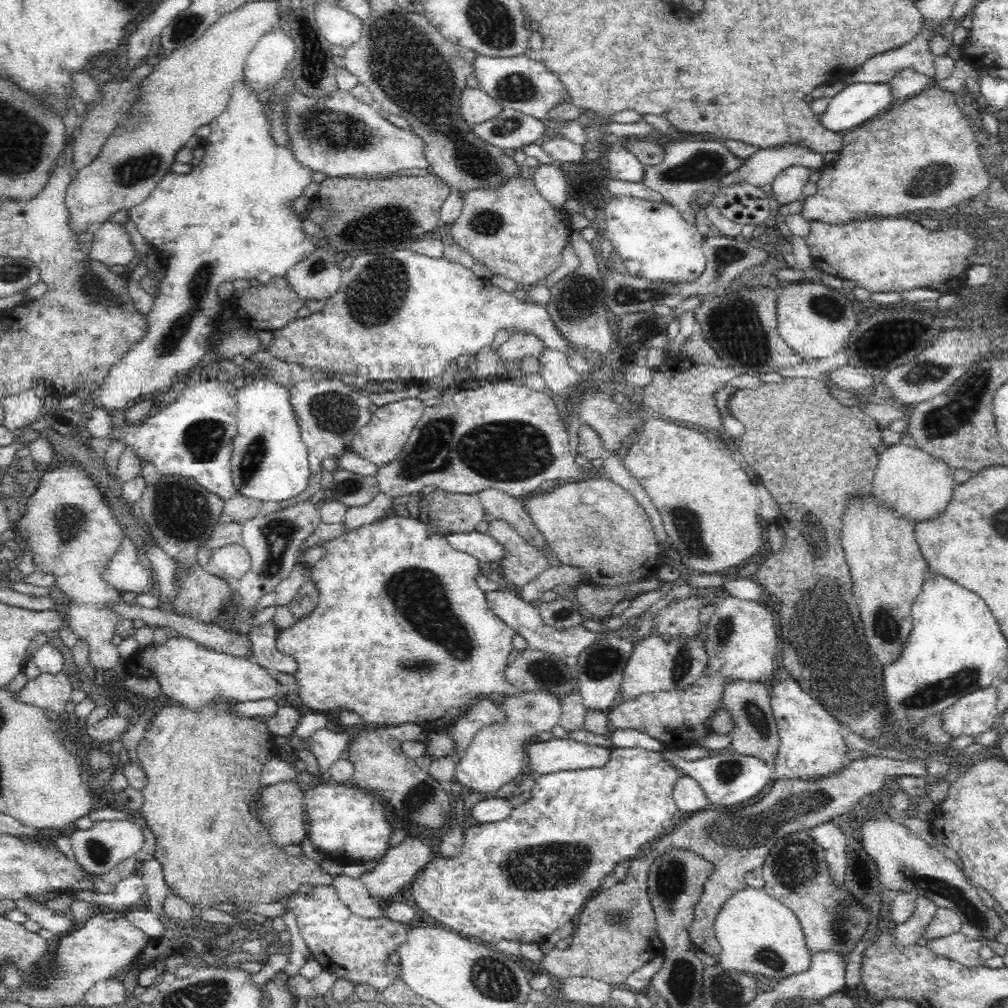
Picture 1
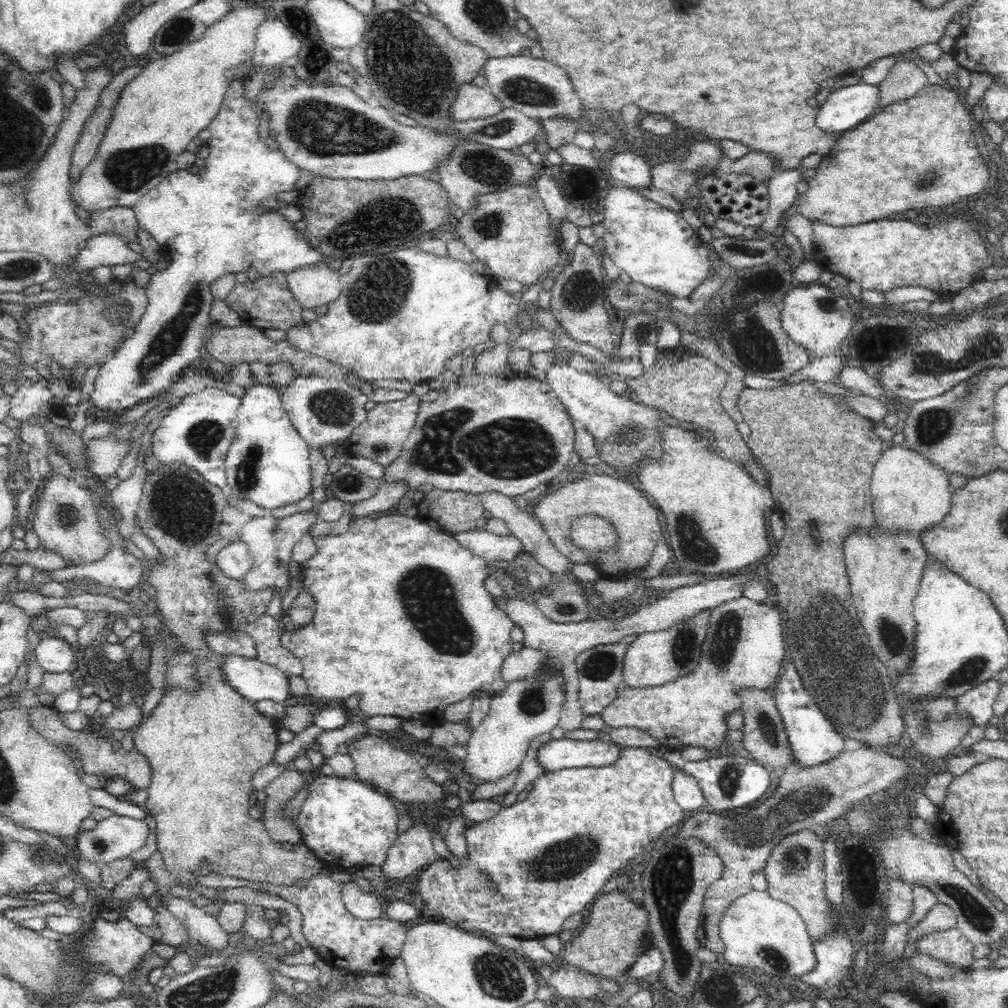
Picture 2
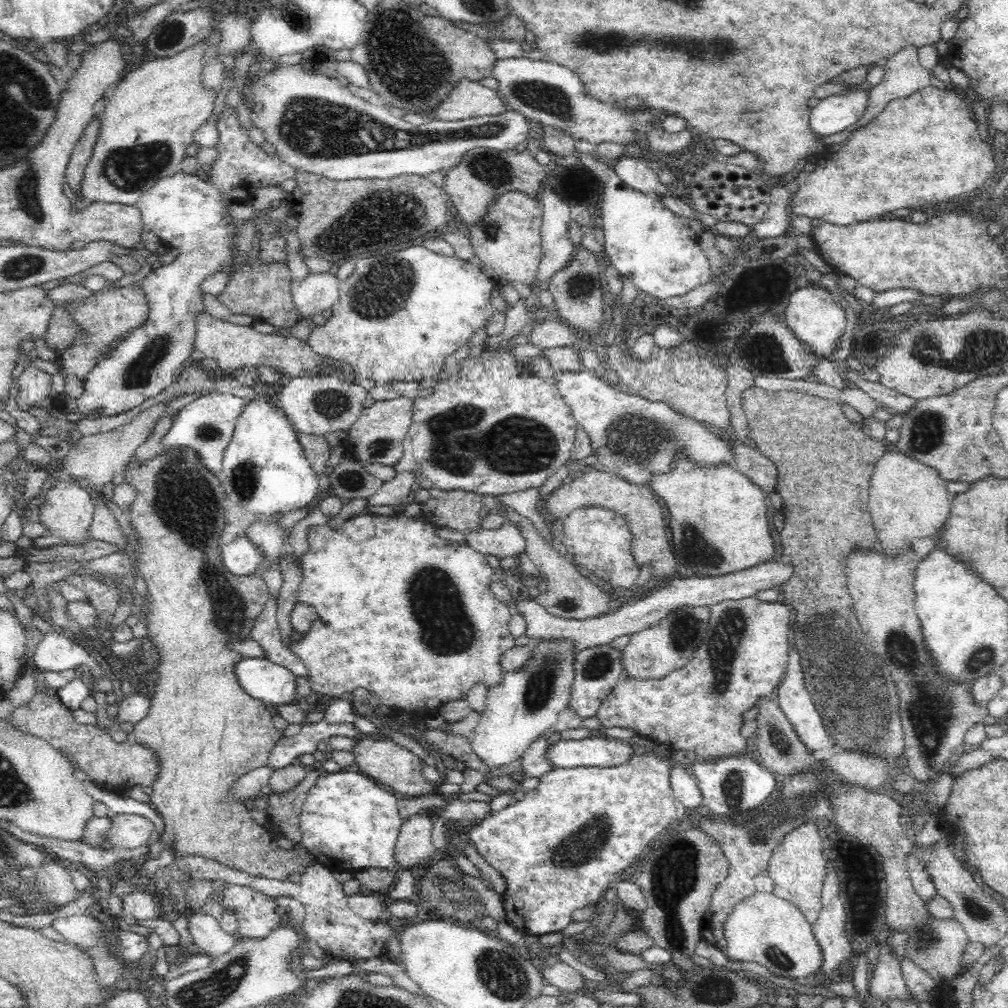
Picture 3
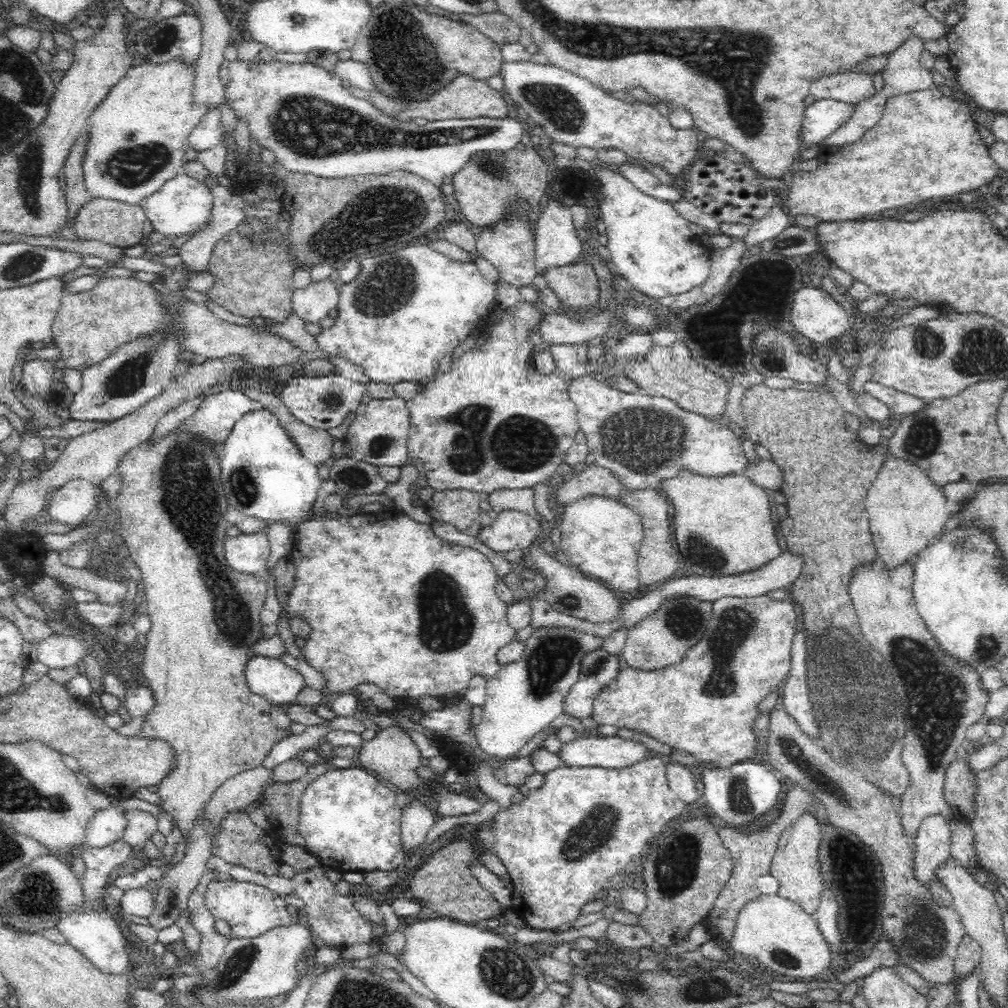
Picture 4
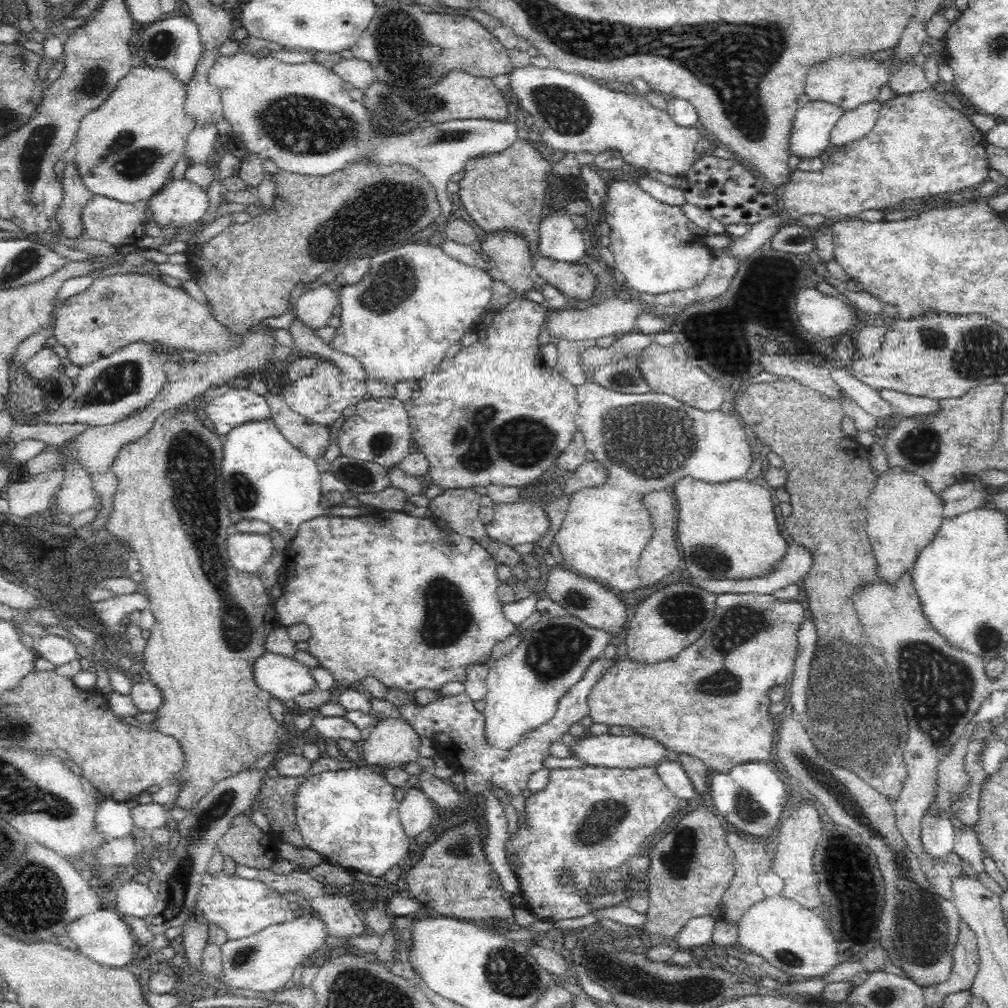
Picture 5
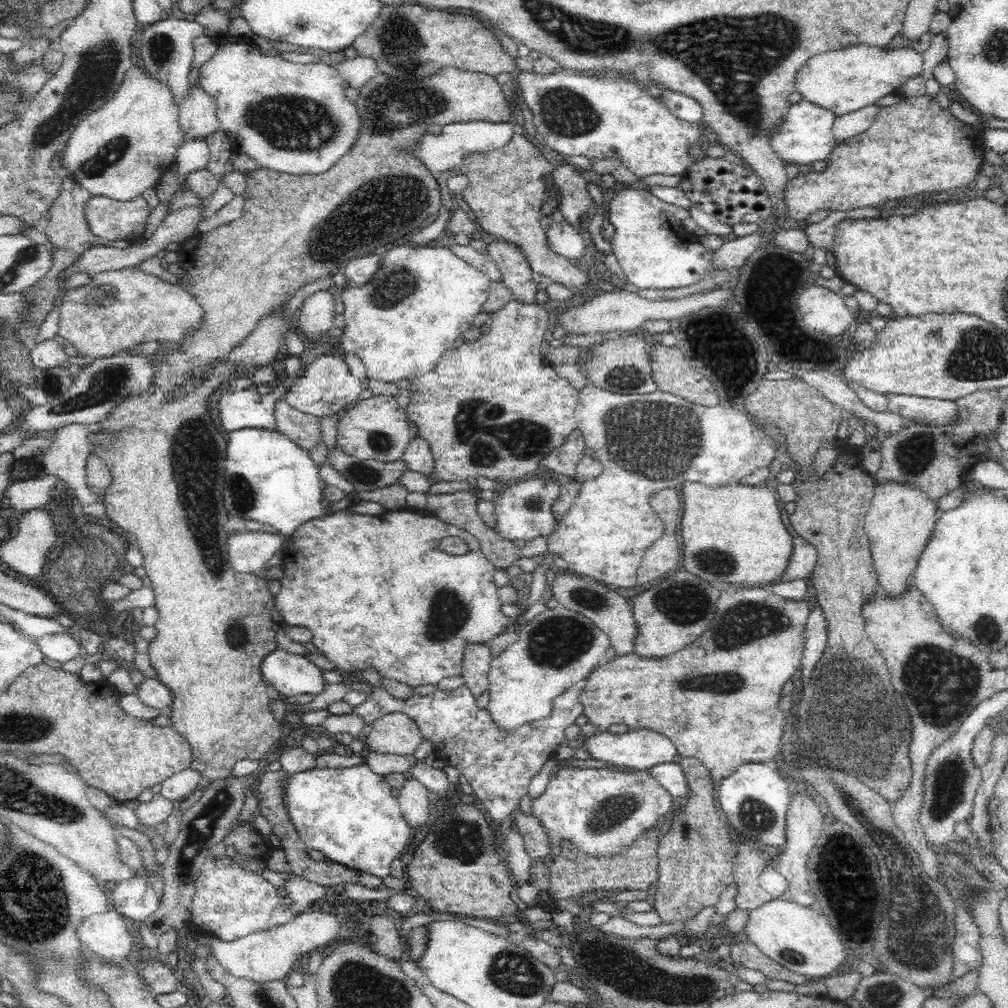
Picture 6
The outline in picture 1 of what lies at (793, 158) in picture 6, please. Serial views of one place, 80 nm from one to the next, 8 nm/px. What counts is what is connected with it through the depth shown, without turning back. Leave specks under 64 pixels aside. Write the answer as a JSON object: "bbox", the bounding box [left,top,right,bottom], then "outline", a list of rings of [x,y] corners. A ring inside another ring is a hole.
{"bbox":[819,82,892,134],"outline":[[[856,82],[830,97],[828,107],[819,115],[819,121],[827,131],[842,134],[883,112],[892,102],[887,83]]]}

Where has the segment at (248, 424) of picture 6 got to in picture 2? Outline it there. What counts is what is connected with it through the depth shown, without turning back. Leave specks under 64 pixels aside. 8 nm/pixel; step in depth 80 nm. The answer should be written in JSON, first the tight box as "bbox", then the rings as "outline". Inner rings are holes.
{"bbox":[152,387,240,495],"outline":[[[209,387],[186,396],[180,406],[174,403],[152,434],[153,456],[162,465],[186,463],[194,467],[212,485],[220,487],[228,495],[225,460],[236,432],[240,405],[240,397],[234,398],[228,392]]]}

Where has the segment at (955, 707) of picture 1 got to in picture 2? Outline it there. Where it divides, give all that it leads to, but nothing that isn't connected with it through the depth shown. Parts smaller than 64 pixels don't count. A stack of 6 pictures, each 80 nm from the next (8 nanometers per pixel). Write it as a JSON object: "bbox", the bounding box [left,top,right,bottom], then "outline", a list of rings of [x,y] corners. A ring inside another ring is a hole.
{"bbox":[957,678,1001,724],"outline":[[[995,678],[988,679],[972,690],[957,697],[957,702],[962,712],[973,717],[972,724],[991,724],[995,722],[992,704],[999,696],[1001,684]]]}

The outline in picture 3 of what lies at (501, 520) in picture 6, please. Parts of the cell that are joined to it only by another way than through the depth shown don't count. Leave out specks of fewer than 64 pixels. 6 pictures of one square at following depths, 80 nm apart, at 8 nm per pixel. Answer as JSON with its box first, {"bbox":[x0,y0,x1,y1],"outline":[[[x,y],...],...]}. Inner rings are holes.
{"bbox":[465,520,526,558],"outline":[[[504,520],[498,530],[480,528],[465,536],[466,544],[474,550],[496,555],[500,558],[515,557],[525,552],[526,537],[522,529],[512,523],[512,520]]]}

